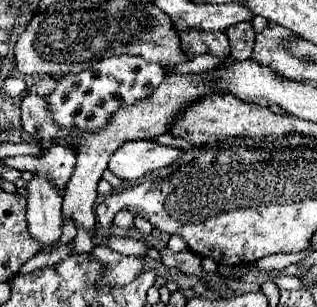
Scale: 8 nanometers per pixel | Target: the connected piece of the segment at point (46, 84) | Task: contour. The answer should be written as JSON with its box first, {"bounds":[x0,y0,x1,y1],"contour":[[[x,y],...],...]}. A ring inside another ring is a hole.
{"bounds":[30,78,56,96],"contour":[[[42,78],[40,82],[36,82],[32,88],[30,88],[30,92],[36,92],[36,94],[40,94],[40,96],[46,96],[48,92],[52,92],[52,88],[56,86],[56,80],[54,78]]]}

